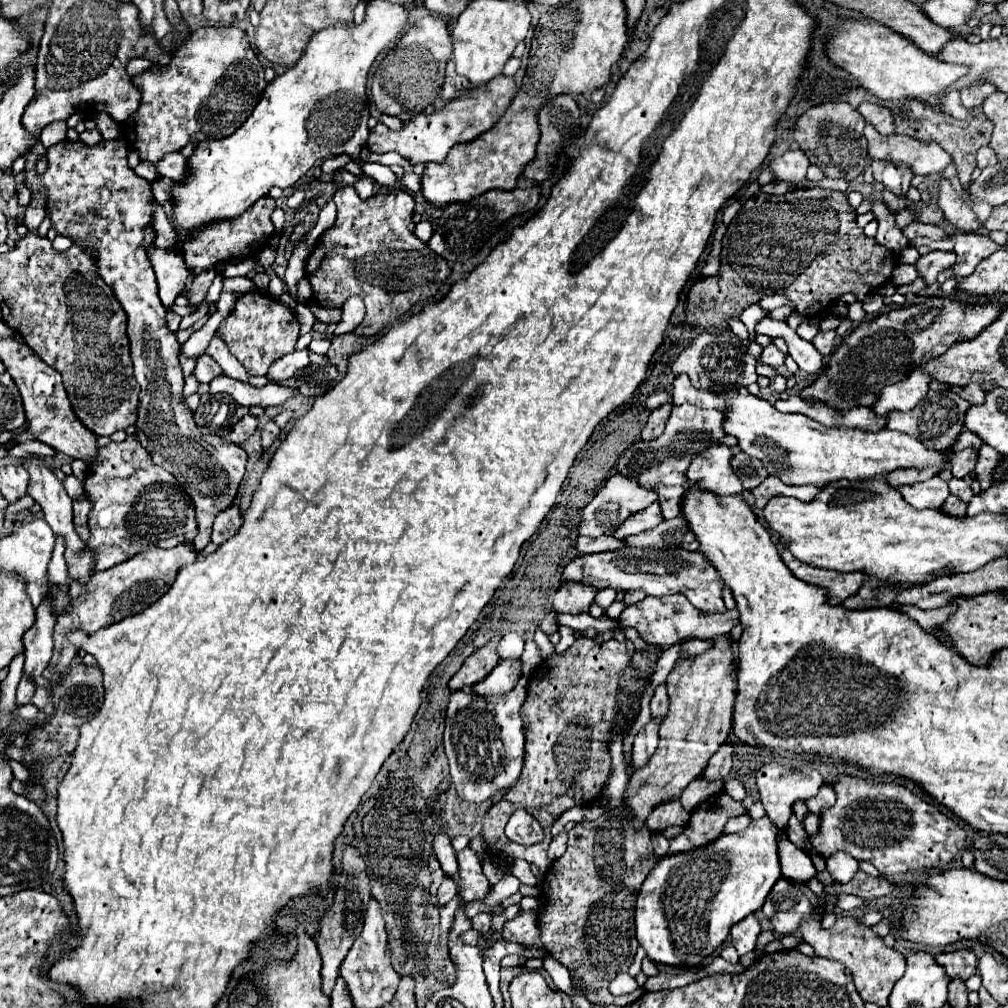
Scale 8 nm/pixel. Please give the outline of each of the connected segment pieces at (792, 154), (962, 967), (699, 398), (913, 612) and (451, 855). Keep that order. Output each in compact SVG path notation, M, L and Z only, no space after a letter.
M792 149L792 151L786 151L782 157L776 157L774 161L770 161L768 167L778 181L798 185L806 177L810 159L806 159L806 153L802 153L802 149Z
M958 949L958 951L936 955L936 963L946 969L946 975L950 979L960 977L966 981L970 975L976 973L976 961L978 959L972 949Z
M682 373L674 379L672 397L674 397L674 409L666 423L666 433L654 441L642 441L642 439L636 441L632 447L628 447L622 453L622 457L618 461L618 473L622 473L624 477L634 477L642 487L646 487L650 491L654 491L654 485L680 485L686 489L686 469L688 469L692 457L698 453L704 453L710 445L718 443L726 435L726 431L722 429L722 421L726 419L726 399L724 397L712 395L712 393L702 393L702 391L694 389L690 385L690 379L686 377L686 373Z
M954 601L954 605L946 605L946 607L942 607L942 609L934 609L934 611L914 609L914 605L902 605L900 611L908 613L910 619L918 621L918 625L930 633L930 631L934 631L936 625L946 623L948 617L952 617L952 613L956 613L956 601Z
M440 831L436 837L434 837L434 853L442 865L442 871L446 875L456 875L458 871L458 861L456 861L456 851L452 849L452 839Z

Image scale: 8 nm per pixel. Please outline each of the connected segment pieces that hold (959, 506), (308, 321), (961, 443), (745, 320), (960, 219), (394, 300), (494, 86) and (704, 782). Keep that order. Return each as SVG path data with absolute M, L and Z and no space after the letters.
M950 495L948 499L946 499L946 503L942 505L942 513L946 513L946 515L952 515L952 517L964 517L966 515L966 503L964 501L960 501L958 497L954 497L954 495Z
M298 303L296 306L297 319L300 324L300 334L309 333L316 321L315 316L305 304Z
M964 429L952 449L954 449L954 453L958 453L958 451L964 451L964 449L968 449L968 447L980 447L980 445L982 445L982 441L980 441L974 433L970 433L968 429Z
M755 303L750 307L747 307L740 316L740 320L749 330L749 340L751 342L755 342L757 335L755 332L755 326L757 325L758 321L764 318L767 314L768 312L762 309L759 306L759 303Z
M940 179L940 191L938 191L938 207L944 211L946 219L956 225L958 229L964 229L964 231L976 231L980 229L978 221L976 221L976 215L972 213L970 205L966 205L958 193L952 189L950 181L948 179Z
M340 187L336 191L336 205L338 205L338 217L330 229L326 229L314 249L310 251L306 259L306 277L312 285L314 299L322 307L342 307L348 297L360 295L366 303L366 317L364 321L354 329L356 335L372 337L378 335L388 325L396 323L406 311L410 311L416 303L426 301L428 297L438 293L438 287L446 277L450 275L450 265L440 255L434 255L428 245L424 245L414 235L414 221L412 221L412 209L414 199L404 189L380 189L368 199L360 199L354 187Z
M498 75L494 77L486 87L474 87L468 93L460 95L458 99L446 103L442 109L432 111L430 115L416 115L410 121L406 121L402 131L392 131L384 123L378 123L368 137L368 147L372 153L386 153L386 151L398 151L404 159L408 159L412 165L428 163L428 161L444 161L450 147L462 141L472 141L478 135L486 133L508 109L512 97L518 93L518 83L514 77Z
M704 775L694 779L680 795L680 801L682 801L682 807L686 811L694 811L698 803L706 801L710 795L716 795L724 789L724 781L722 779L716 779L716 781L708 781Z

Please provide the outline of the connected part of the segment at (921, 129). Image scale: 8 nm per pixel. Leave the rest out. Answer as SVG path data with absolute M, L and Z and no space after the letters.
M902 101L900 109L894 111L894 121L896 121L896 133L900 133L900 135L910 135L914 139L940 143L942 149L946 149L952 155L954 165L958 167L958 177L966 185L970 183L970 175L976 169L976 151L982 145L990 143L992 129L994 129L992 121L986 119L984 115L974 117L974 119L966 119L966 121L958 119L958 127L956 127L952 117L948 117L948 115L944 115L940 111L934 111L928 105L922 105L920 101Z

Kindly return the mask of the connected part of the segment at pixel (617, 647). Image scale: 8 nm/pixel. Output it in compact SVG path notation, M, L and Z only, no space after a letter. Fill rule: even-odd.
M576 639L572 647L568 647L562 655L548 657L540 665L540 669L534 671L528 685L528 697L520 709L522 719L530 723L530 727L526 729L526 757L520 779L484 815L482 837L492 857L502 855L512 859L526 859L538 865L542 873L546 873L550 865L548 845L552 841L550 829L554 821L570 807L588 805L596 801L606 785L612 763L608 741L614 733L614 725L620 713L620 673L626 667L630 667L630 663L632 655L628 653L626 645L616 639L606 641L602 645L590 639ZM580 717L598 717L598 725L584 725L578 721ZM578 729L586 729L590 733L582 735L582 731L578 733ZM596 729L600 729L600 737ZM594 741L606 741L606 757L602 757L598 765L594 765L592 759L588 759L588 749L592 753ZM516 809L526 809L540 821L546 833L546 839L542 843L526 847L512 843L506 837L504 827Z

